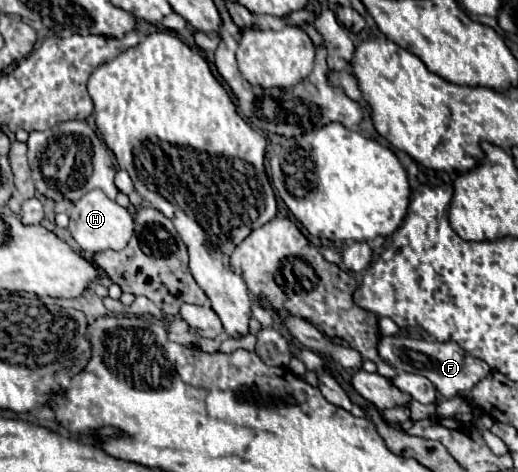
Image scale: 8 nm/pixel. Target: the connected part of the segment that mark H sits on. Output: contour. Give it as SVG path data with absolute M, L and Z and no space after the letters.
M89 191L85 197L81 197L75 205L73 205L73 211L71 211L71 221L69 221L69 231L73 235L73 239L77 241L77 245L93 255L93 253L99 253L99 251L105 251L105 249L113 249L113 251L121 251L127 247L133 231L135 231L135 221L133 221L133 215L117 205L115 201L107 199L103 191Z

